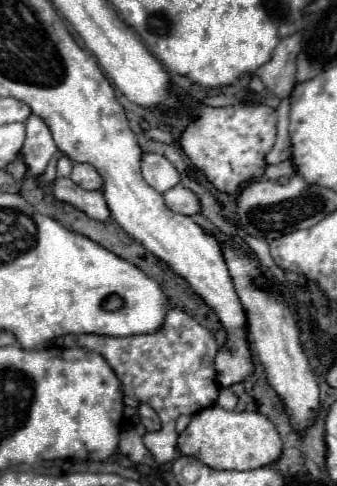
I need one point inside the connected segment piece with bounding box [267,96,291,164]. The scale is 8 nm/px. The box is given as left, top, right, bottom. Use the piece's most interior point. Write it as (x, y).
(281, 151)

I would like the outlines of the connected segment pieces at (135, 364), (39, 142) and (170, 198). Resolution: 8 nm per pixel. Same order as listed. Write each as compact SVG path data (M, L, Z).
M177 308L167 312L163 328L155 334L127 336L119 340L101 340L101 336L97 334L67 334L65 346L81 346L101 354L123 382L125 394L149 404L159 414L163 428L159 432L147 432L143 436L143 442L157 464L167 464L175 458L177 416L197 414L199 410L213 406L219 396L219 384L215 382L213 366L215 354L219 350L215 336L197 320Z
M31 116L27 120L27 140L21 150L23 162L29 166L29 176L39 176L55 152L57 146L49 126L39 116Z
M181 184L171 188L169 192L165 192L163 198L165 198L165 204L173 212L179 212L179 214L185 214L185 216L195 216L195 214L201 212L201 202L199 202L197 194L191 192L189 188L181 186Z

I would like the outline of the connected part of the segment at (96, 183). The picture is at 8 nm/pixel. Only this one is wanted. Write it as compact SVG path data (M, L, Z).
M75 164L73 172L71 172L71 180L83 190L101 190L103 188L103 180L91 164Z

